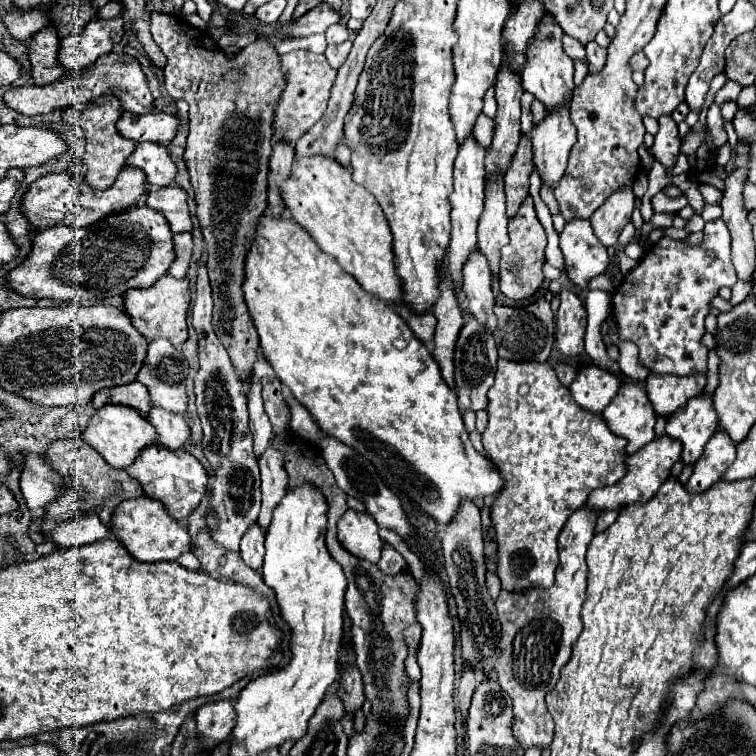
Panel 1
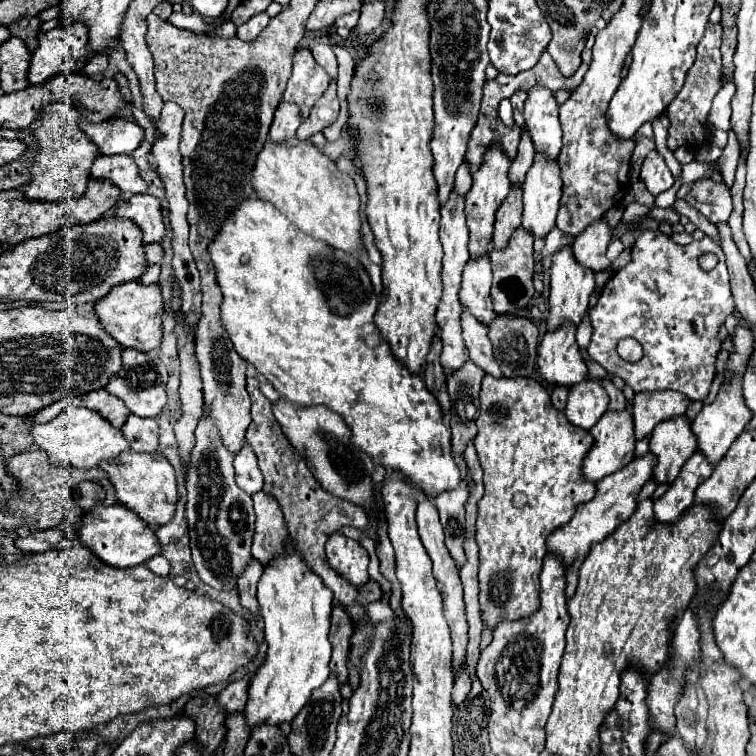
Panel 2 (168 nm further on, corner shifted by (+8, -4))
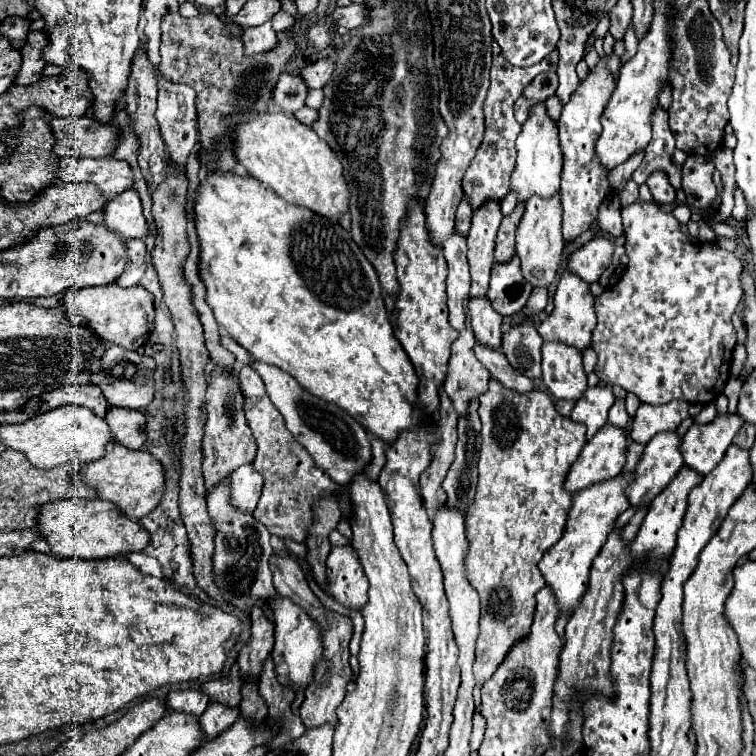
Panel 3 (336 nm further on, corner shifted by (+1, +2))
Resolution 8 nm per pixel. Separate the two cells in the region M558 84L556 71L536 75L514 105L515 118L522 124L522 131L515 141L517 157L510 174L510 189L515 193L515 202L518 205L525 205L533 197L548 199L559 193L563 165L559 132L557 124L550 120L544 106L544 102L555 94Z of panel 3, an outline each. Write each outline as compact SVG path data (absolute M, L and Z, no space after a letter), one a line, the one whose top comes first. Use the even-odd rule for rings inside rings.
M556 71L536 75L536 78L523 90L521 98L517 99L514 105L515 118L518 123L525 123L534 106L540 105L552 97L558 84Z
M544 102L534 106L529 118L522 124L522 131L515 141L517 157L510 174L510 189L515 193L515 202L525 205L533 197L548 199L559 193L562 173L562 150L559 147L557 124L546 114Z

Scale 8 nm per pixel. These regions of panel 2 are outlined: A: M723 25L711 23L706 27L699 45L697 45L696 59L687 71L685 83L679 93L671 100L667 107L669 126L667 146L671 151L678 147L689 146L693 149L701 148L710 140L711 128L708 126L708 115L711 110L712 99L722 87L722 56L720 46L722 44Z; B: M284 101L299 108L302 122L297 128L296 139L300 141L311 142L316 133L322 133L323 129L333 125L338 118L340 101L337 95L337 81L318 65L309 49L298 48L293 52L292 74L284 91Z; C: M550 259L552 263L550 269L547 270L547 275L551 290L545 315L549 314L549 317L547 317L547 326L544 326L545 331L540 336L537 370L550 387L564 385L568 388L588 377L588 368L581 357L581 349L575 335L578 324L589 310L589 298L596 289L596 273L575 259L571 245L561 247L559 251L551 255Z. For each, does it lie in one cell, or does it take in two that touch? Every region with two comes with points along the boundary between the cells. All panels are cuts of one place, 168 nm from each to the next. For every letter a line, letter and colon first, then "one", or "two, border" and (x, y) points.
A: one
B: two, border (332, 79), (314, 103), (309, 115), (302, 121)
C: two, border (577, 324), (567, 320), (553, 329), (545, 330)

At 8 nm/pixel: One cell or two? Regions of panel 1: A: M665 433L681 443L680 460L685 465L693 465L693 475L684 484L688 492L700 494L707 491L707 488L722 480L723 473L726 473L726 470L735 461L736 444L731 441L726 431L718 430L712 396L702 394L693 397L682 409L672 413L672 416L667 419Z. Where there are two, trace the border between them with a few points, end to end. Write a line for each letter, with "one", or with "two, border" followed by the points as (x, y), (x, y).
A: two, border (718, 430), (704, 445), (702, 453), (692, 464)

